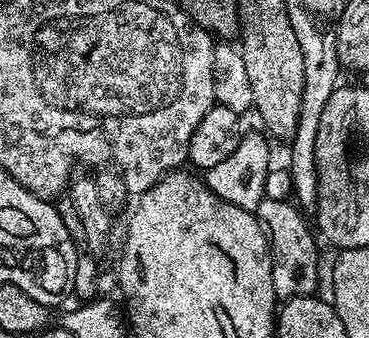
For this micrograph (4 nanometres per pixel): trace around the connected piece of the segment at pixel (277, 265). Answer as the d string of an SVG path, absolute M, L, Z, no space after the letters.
M263 198L256 211L259 222L262 223L270 240L270 259L272 260L272 288L275 299L289 300L305 298L313 295L318 286L318 242L315 231L306 223L307 216L293 201Z

